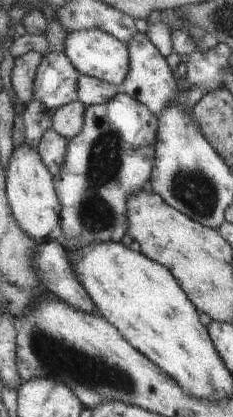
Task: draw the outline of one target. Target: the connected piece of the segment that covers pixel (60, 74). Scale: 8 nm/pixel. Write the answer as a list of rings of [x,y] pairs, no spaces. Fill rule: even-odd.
[[[63,52],[44,54],[32,83],[32,99],[42,103],[47,110],[58,110],[72,101],[77,101],[78,73]]]

